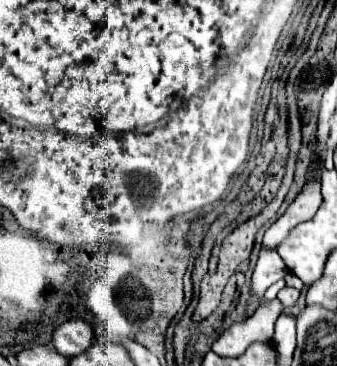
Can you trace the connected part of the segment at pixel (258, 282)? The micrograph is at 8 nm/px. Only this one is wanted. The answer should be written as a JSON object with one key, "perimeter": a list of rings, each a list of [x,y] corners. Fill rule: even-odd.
{"perimeter":[[[262,247],[256,269],[254,269],[254,275],[252,275],[252,297],[250,297],[252,307],[258,307],[264,291],[272,283],[276,283],[278,279],[284,279],[286,273],[288,273],[288,269],[284,267],[284,261],[280,259],[280,255],[276,251],[270,251],[270,249]]]}

